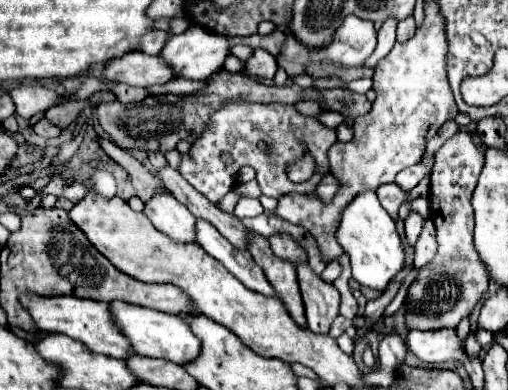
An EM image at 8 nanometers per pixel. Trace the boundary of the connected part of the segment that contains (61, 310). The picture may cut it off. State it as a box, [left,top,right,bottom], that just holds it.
[19,294,135,360]

